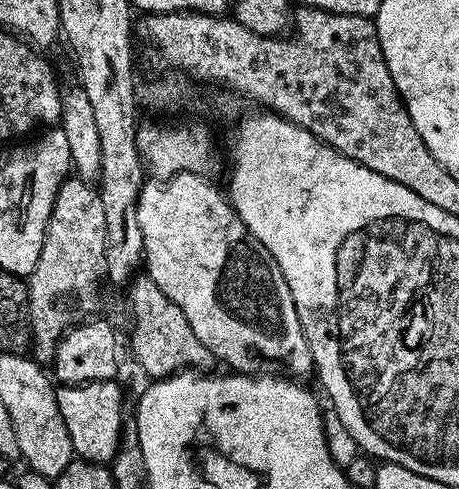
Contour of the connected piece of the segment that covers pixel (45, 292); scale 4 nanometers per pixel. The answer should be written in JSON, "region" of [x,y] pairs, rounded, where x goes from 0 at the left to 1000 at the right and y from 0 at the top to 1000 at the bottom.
{"region":[[[148,364],[124,389],[89,503],[89,528],[59,573],[63,712],[102,748],[118,738],[129,695],[148,671],[205,648],[216,630],[216,579],[233,560],[229,536],[229,421],[192,370]]]}

